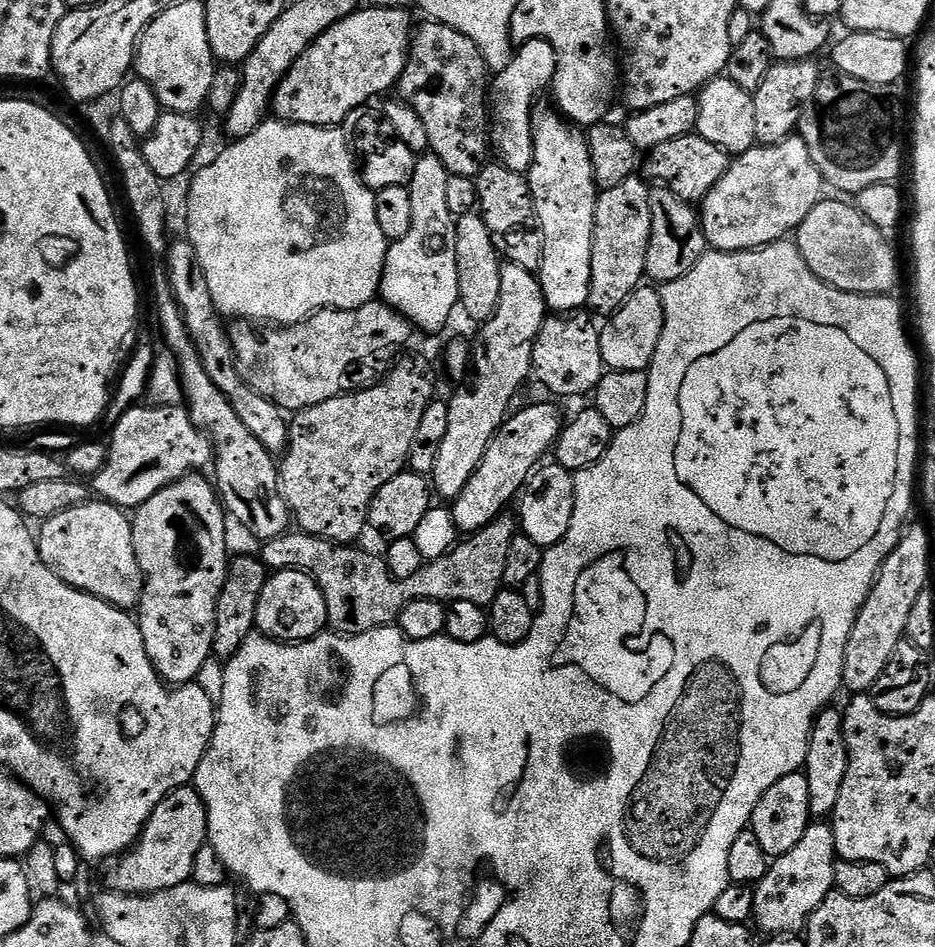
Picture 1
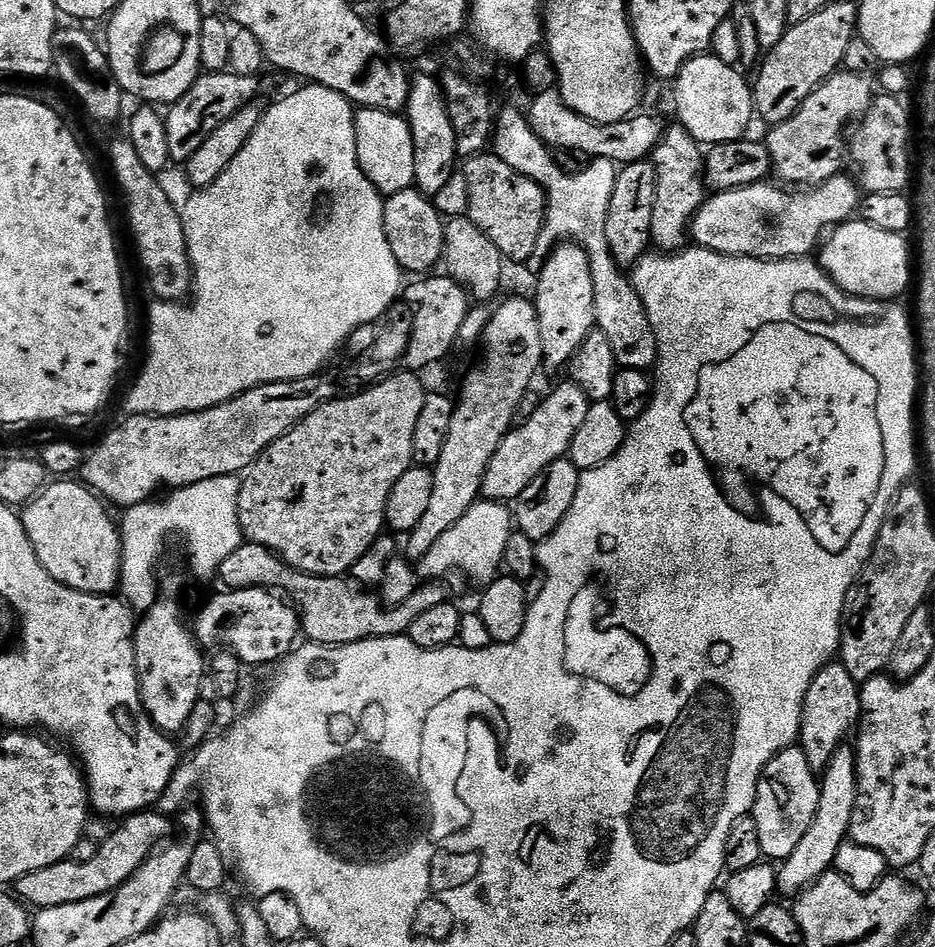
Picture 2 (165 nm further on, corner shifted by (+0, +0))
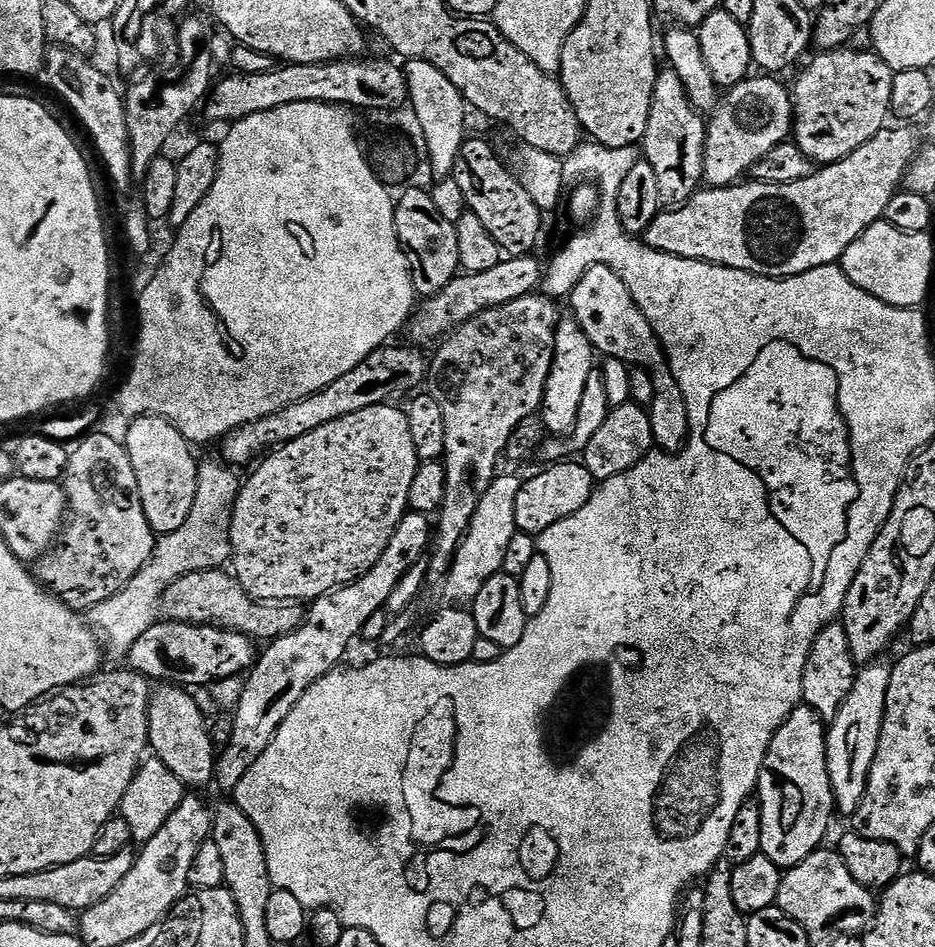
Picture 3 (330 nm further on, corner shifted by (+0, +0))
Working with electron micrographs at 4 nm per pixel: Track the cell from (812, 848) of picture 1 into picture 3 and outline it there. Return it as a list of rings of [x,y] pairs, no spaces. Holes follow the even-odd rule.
[[[873,662],[863,665],[854,678],[854,686],[850,694],[846,694],[846,702],[842,702],[842,710],[830,721],[826,728],[826,766],[830,774],[830,786],[836,799],[835,811],[851,818],[858,810],[862,798],[866,794],[866,786],[870,778],[870,766],[874,762],[874,754],[878,754],[878,738],[882,734],[882,722],[886,710],[886,690],[890,690],[890,674],[892,664]]]

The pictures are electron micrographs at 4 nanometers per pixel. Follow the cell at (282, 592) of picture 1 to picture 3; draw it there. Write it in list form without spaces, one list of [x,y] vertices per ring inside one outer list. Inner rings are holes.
[[[161,619],[152,624],[146,634],[138,634],[138,640],[130,646],[126,664],[131,671],[148,677],[149,681],[171,681],[195,690],[201,686],[211,686],[218,680],[247,673],[256,663],[257,655],[257,645],[249,637],[230,632],[227,628]]]

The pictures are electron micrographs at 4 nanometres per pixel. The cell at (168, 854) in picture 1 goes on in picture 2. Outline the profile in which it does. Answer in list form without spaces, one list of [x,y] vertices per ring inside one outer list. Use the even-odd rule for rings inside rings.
[[[160,810],[134,812],[123,817],[113,827],[110,838],[100,844],[98,855],[91,862],[78,862],[69,858],[54,866],[34,870],[16,881],[15,895],[25,905],[36,910],[50,906],[70,906],[70,902],[86,902],[90,898],[98,898],[98,894],[106,894],[126,883],[143,866],[144,861],[173,835],[173,821],[171,824],[167,819],[171,820]]]

